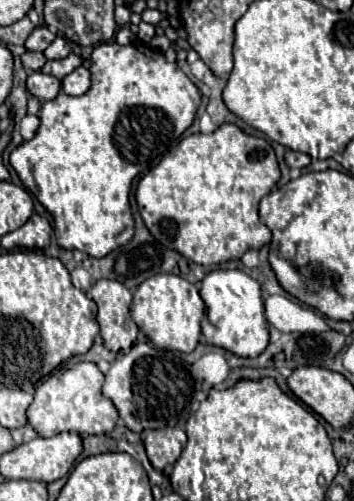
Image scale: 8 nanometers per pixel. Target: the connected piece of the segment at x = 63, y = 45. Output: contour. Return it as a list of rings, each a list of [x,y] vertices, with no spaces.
[[[57,36],[43,54],[47,60],[61,60],[61,58],[67,58],[69,52],[71,52],[71,44],[63,36]]]

